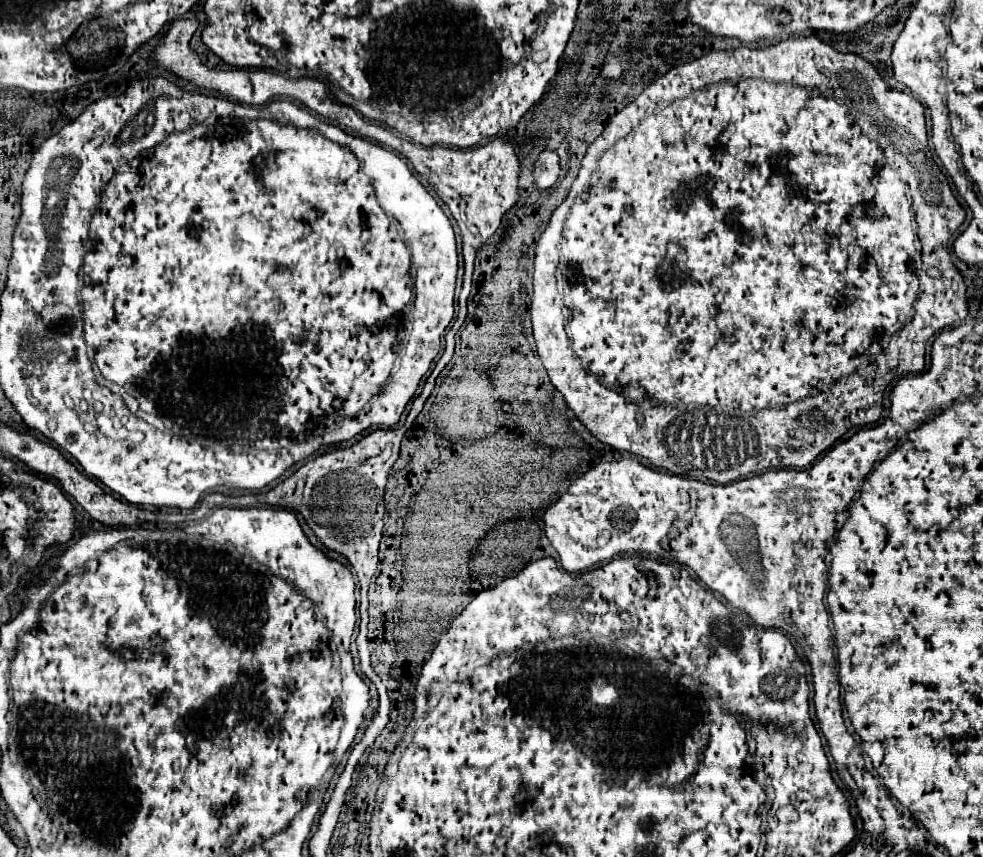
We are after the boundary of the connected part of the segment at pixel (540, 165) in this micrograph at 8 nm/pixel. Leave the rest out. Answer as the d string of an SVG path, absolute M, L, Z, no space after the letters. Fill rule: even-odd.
M546 149L540 153L540 159L536 163L536 171L534 171L534 179L536 179L536 185L540 189L548 189L554 185L554 181L558 179L558 173L560 173L560 165L558 165L560 157L556 151L552 149Z

